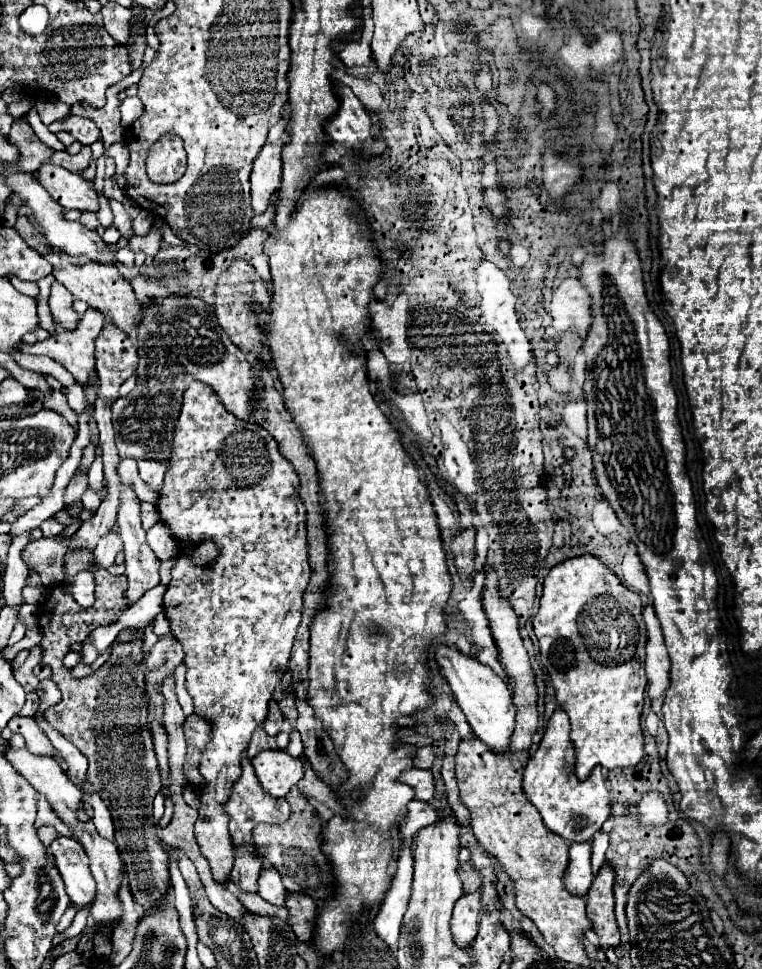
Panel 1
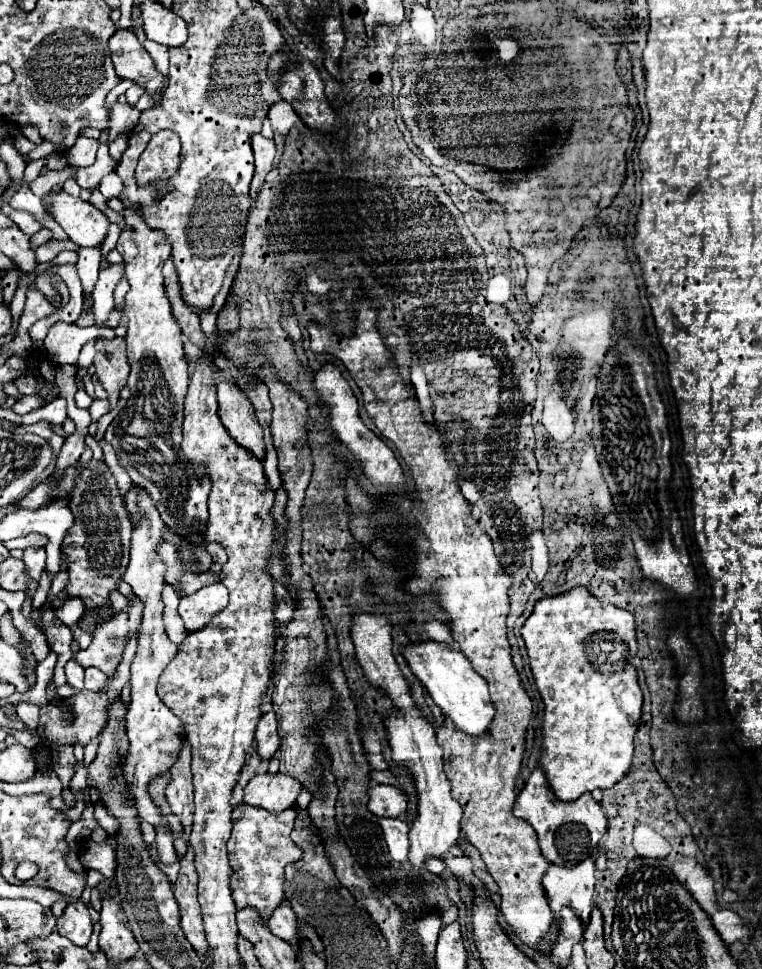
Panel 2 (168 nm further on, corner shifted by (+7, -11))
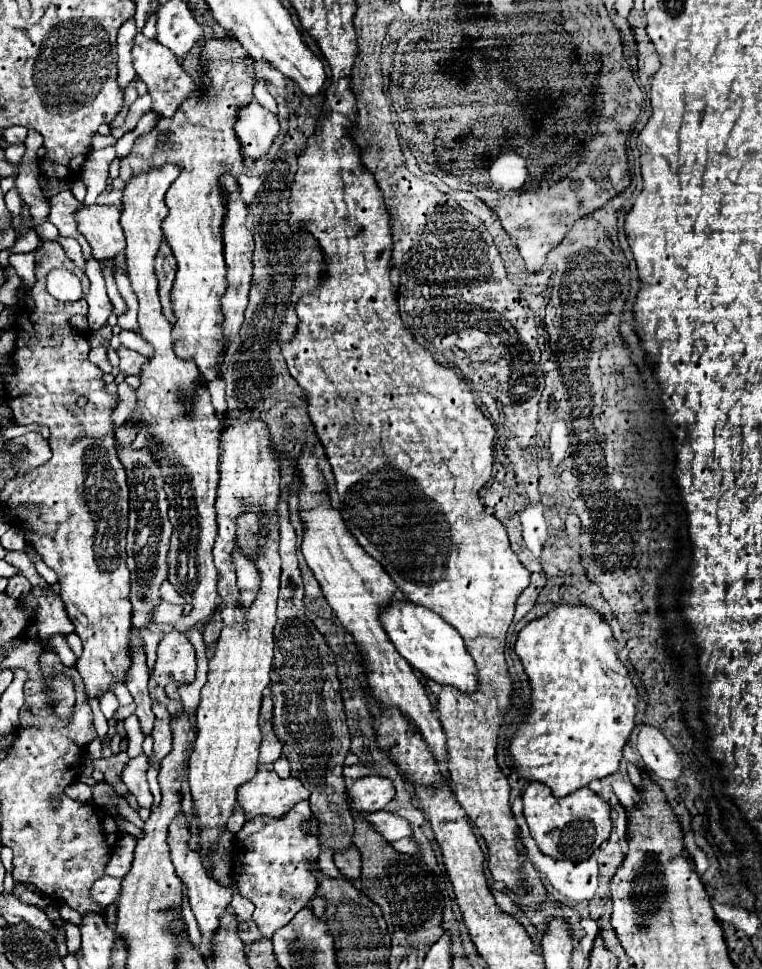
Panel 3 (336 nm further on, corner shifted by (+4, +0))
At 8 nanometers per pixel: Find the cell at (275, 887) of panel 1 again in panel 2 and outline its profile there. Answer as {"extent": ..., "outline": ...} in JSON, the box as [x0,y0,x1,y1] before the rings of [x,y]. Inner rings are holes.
{"extent":[268,904,300,948],"outline":[[[280,904],[274,912],[272,912],[272,918],[268,918],[268,928],[274,936],[290,942],[294,948],[298,946],[298,940],[300,940],[300,934],[298,934],[298,922],[296,922],[296,916],[292,912],[290,906],[286,904]]]}

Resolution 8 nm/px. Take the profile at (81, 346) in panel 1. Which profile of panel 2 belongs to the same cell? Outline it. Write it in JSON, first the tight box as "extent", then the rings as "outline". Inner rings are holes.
{"extent":[76,246,102,312],"outline":[[[96,246],[96,248],[80,248],[78,256],[80,258],[76,262],[76,270],[78,270],[80,282],[82,282],[82,288],[84,288],[84,312],[88,312],[92,308],[88,296],[92,292],[92,286],[96,284],[96,278],[98,278],[102,248],[100,246]]]}

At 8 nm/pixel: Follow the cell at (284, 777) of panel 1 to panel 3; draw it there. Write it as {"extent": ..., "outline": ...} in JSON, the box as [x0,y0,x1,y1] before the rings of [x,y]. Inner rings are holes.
{"extent":[237,771,309,819],"outline":[[[257,771],[257,775],[237,791],[237,803],[245,819],[253,819],[255,815],[283,817],[295,803],[305,799],[309,799],[309,791],[299,779],[281,779],[273,771]]]}

